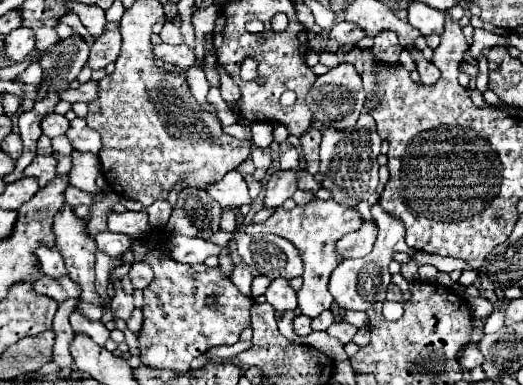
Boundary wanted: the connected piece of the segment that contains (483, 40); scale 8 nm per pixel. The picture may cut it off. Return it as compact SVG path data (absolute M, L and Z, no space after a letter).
M475 29L473 33L473 45L471 45L471 57L477 59L483 49L491 49L493 45L505 45L505 39L501 35L495 35L485 29Z

